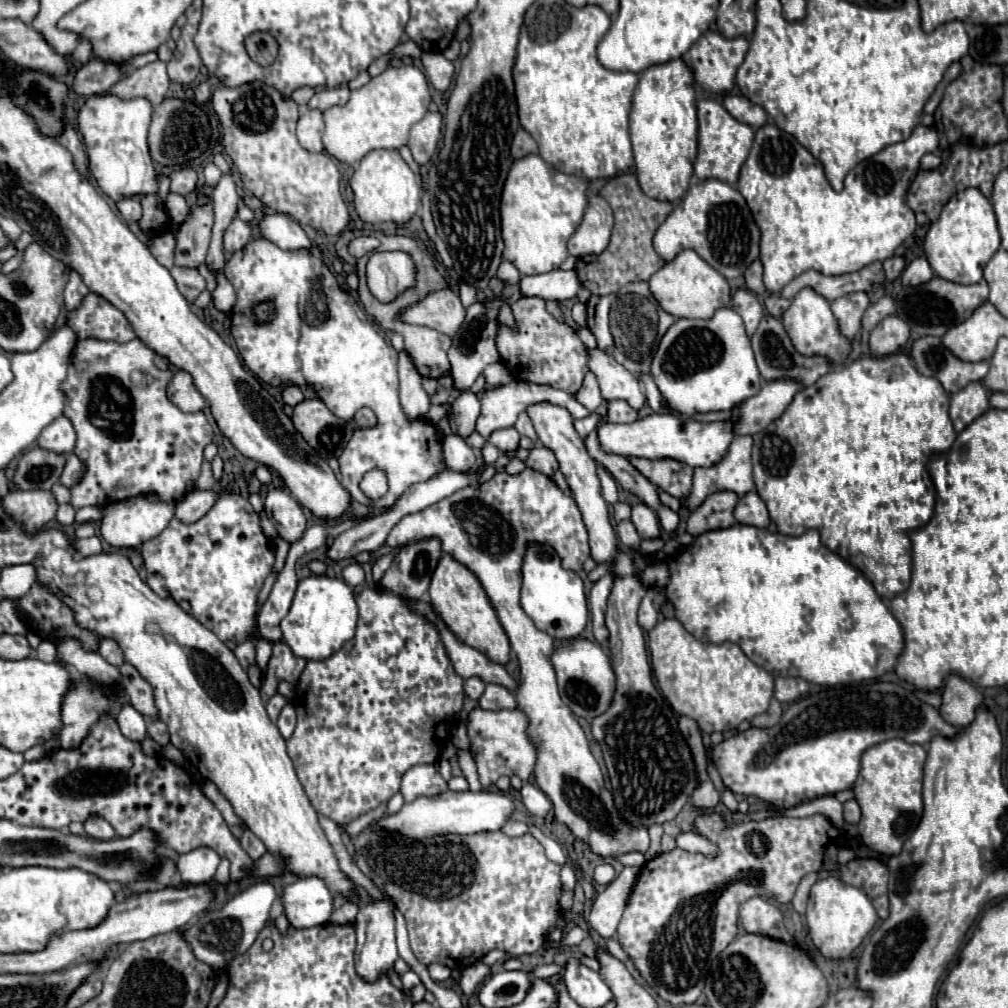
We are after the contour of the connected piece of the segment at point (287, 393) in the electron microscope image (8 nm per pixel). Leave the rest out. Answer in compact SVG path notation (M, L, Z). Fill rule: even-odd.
M287 386L285 390L283 390L283 402L285 404L289 404L289 406L295 406L295 404L299 404L299 402L303 402L305 398L303 398L303 392L297 388L297 386Z

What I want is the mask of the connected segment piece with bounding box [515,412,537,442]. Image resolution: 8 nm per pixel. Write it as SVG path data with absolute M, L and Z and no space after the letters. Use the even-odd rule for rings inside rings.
M521 412L519 416L517 416L517 422L515 422L515 428L517 428L517 432L521 434L521 436L527 436L527 438L531 438L533 442L537 442L537 434L535 434L535 428L533 428L533 424L531 424L531 418L527 416L527 412Z

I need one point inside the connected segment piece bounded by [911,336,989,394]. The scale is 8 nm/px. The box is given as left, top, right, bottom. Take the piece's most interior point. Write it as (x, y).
(932, 359)

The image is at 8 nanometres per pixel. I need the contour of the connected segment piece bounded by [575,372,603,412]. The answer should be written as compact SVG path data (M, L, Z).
M591 372L585 376L581 390L575 394L575 400L577 400L579 404L583 404L589 412L597 410L599 404L603 402L601 392L599 392L599 384L597 384L597 380L595 380L595 376L593 376Z

